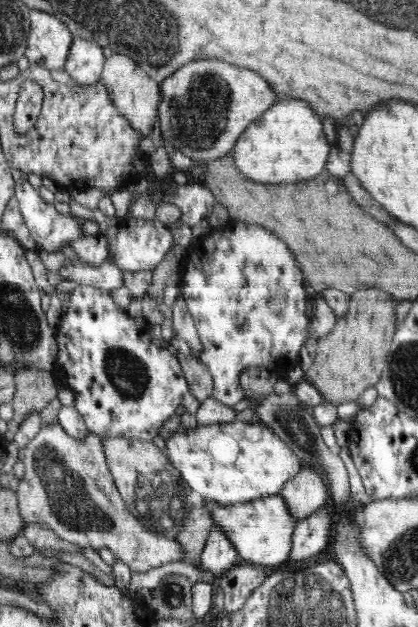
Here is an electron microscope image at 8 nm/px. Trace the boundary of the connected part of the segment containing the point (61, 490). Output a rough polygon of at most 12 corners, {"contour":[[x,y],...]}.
{"contour":[[59,422],[27,443],[27,524],[136,573],[184,560],[133,518],[103,438]]}

